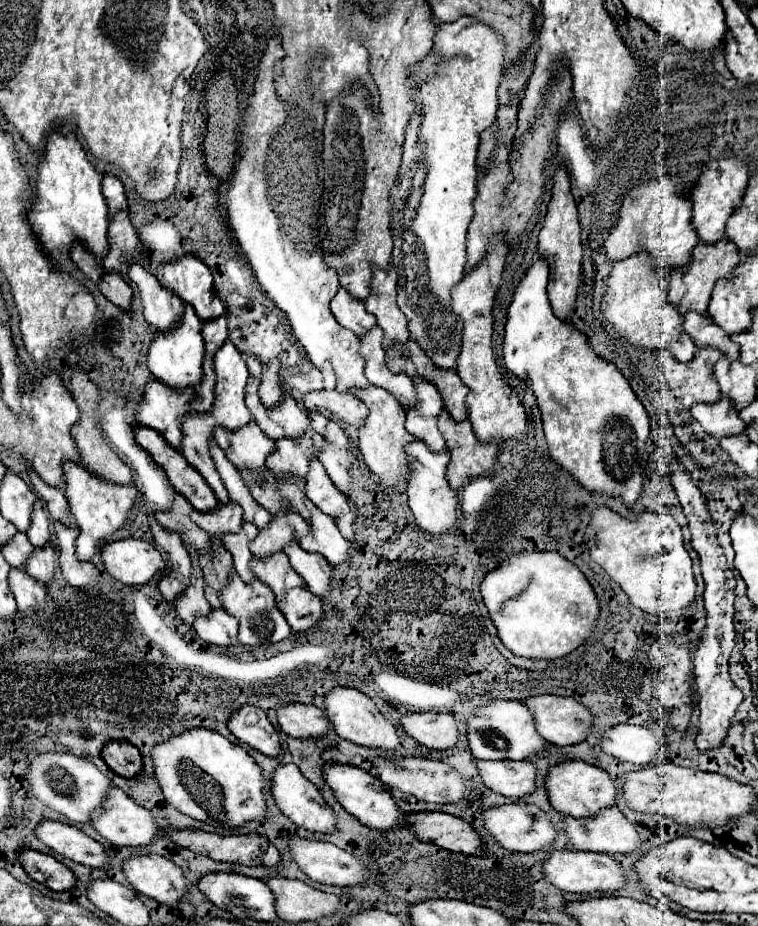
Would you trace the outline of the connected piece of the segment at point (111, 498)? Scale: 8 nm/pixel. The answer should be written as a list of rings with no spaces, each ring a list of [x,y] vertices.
[[[66,461],[64,463],[64,479],[66,479],[66,487],[64,487],[64,495],[70,503],[70,511],[78,521],[80,527],[80,535],[76,539],[76,557],[80,561],[90,561],[94,557],[94,553],[98,551],[98,547],[102,547],[106,543],[106,537],[114,531],[118,531],[124,521],[128,519],[128,511],[132,509],[132,503],[138,495],[136,485],[118,485],[118,483],[106,483],[96,479],[96,475],[92,471],[88,471],[86,467],[82,467],[80,463],[74,461]]]

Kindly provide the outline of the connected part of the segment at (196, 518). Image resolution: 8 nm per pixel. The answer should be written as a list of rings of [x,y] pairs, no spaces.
[[[218,503],[218,511],[192,511],[190,519],[202,527],[208,535],[224,537],[224,533],[236,533],[242,527],[242,509],[238,503]]]

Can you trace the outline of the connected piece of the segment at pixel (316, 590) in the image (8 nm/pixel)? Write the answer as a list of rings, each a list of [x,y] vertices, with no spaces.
[[[292,539],[290,545],[286,545],[284,553],[288,555],[292,569],[308,583],[310,591],[318,597],[324,597],[324,593],[330,589],[330,581],[332,581],[330,563],[326,563],[326,559],[322,559],[322,555],[302,551],[302,547],[296,539]]]

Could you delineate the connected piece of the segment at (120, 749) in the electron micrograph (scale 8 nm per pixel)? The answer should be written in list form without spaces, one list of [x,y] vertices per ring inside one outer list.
[[[126,741],[106,743],[106,747],[102,747],[102,759],[114,773],[122,777],[136,777],[142,771],[140,751]]]

